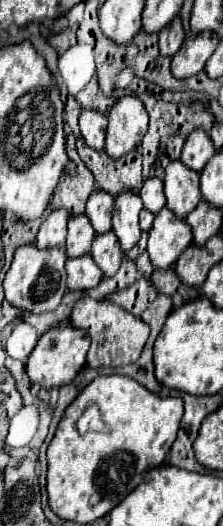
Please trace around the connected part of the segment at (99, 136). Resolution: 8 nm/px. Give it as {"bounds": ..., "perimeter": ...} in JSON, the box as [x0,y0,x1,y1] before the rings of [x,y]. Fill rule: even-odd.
{"bounds":[79,111,107,151],"perimeter":[[[81,111],[79,115],[79,127],[85,143],[97,151],[105,145],[105,129],[107,129],[107,117],[97,111]]]}

